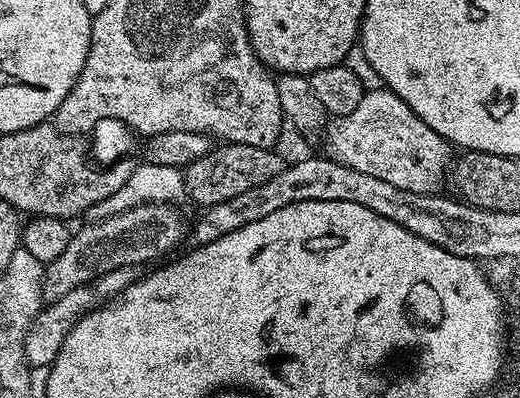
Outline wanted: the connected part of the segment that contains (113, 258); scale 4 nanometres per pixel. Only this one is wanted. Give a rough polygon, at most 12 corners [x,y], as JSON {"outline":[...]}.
{"outline":[[155,199],[71,234],[46,262],[50,303],[126,265],[158,262],[183,217]]}

